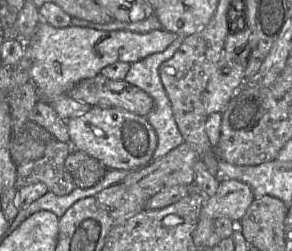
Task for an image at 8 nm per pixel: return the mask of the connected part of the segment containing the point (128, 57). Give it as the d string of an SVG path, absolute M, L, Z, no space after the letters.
M41 22L32 38L34 63L31 78L40 100L48 103L63 120L69 120L88 112L92 106L68 96L68 92L80 81L97 76L101 69L115 62L130 64L164 51L178 35L164 29L146 33L129 30L102 31L85 27L56 28Z

